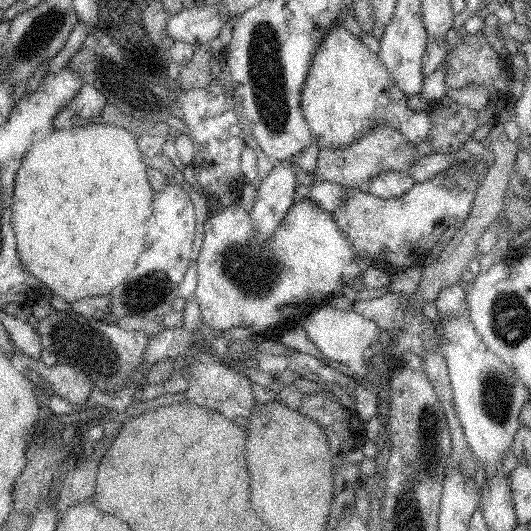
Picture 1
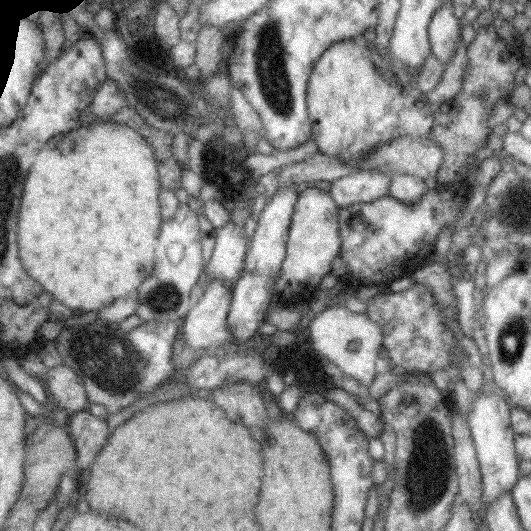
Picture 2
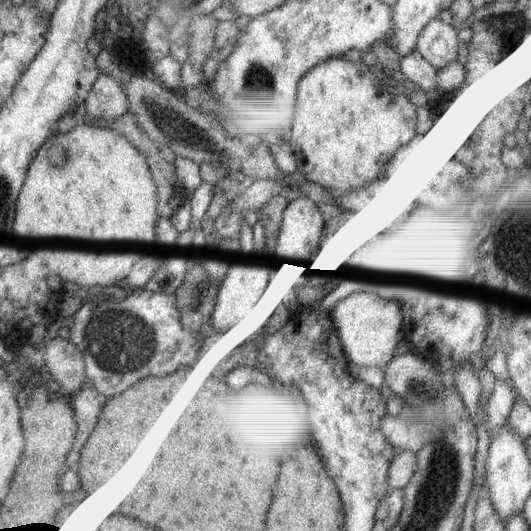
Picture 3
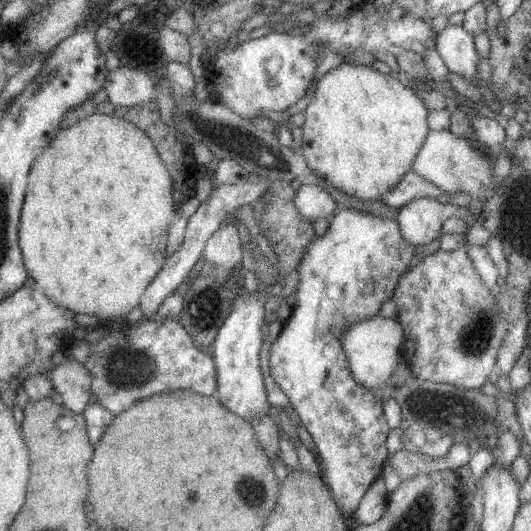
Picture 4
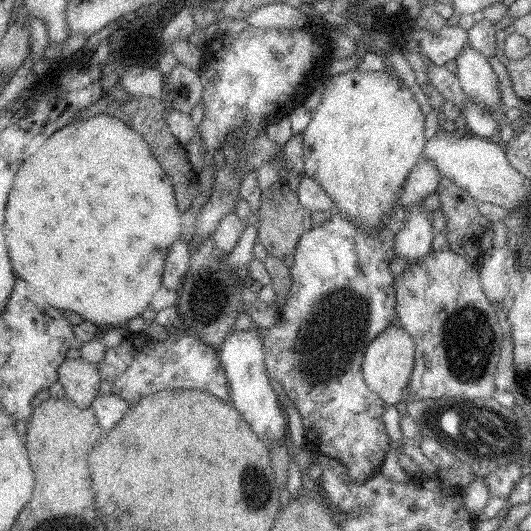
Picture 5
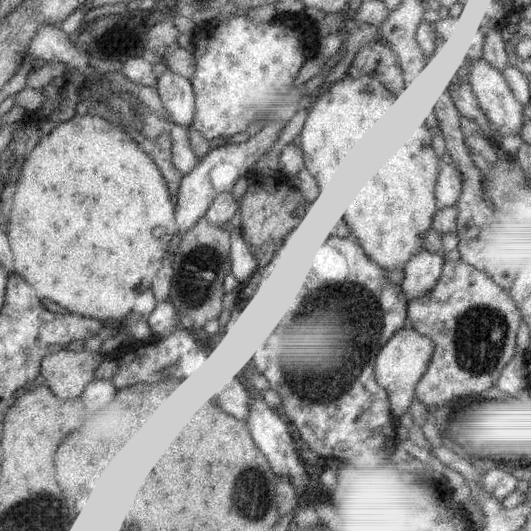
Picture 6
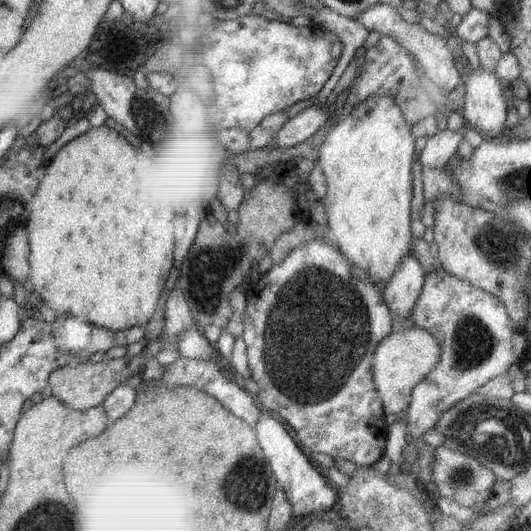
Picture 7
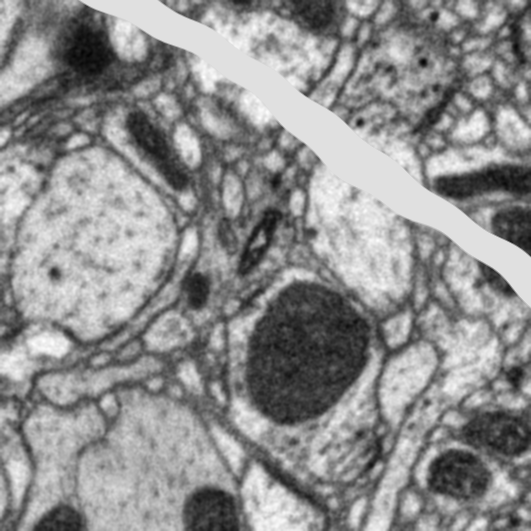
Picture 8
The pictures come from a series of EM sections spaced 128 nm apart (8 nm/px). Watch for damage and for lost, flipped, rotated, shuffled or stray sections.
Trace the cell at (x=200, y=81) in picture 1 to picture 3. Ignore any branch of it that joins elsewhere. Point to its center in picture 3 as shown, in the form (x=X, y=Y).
(x=202, y=32)

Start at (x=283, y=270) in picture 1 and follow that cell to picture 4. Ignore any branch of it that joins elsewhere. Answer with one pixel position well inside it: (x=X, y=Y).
(x=313, y=202)

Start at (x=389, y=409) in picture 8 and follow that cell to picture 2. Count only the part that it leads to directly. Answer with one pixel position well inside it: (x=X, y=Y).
(x=351, y=341)

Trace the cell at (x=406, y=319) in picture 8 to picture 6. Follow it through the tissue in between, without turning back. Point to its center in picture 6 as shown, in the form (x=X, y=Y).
(x=422, y=273)

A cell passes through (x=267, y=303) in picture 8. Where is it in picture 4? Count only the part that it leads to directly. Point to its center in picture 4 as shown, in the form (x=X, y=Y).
(x=347, y=275)

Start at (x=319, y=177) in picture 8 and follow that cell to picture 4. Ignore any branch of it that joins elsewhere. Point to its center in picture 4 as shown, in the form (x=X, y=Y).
(x=364, y=130)

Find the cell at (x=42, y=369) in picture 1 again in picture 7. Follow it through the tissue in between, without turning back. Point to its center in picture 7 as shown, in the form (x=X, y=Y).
(x=87, y=385)

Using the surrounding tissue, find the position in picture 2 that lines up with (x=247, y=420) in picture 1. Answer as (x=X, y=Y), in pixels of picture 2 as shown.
(x=250, y=421)

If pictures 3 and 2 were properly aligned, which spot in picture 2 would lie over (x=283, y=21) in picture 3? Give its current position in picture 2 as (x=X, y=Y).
(x=298, y=16)

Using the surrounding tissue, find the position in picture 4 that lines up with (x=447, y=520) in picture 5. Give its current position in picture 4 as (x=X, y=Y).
(x=436, y=512)

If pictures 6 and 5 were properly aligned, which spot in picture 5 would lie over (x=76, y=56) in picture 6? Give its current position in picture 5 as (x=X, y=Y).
(x=92, y=64)

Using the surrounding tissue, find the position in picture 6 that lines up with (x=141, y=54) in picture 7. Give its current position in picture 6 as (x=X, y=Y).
(x=127, y=40)

